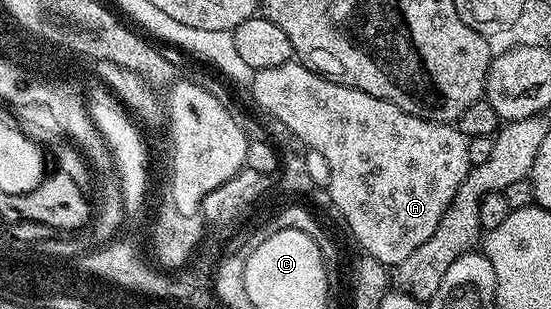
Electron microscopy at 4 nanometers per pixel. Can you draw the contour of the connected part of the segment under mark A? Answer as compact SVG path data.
M296 60L283 63L279 67L256 70L251 82L252 89L253 101L263 112L270 113L279 124L286 125L305 144L305 147L319 151L319 155L323 155L327 159L327 167L331 167L331 179L327 186L329 197L333 200L334 207L341 212L346 227L353 232L354 239L365 248L362 250L368 256L379 259L379 263L383 263L386 267L396 267L399 263L403 263L403 259L407 259L407 255L411 255L411 251L415 251L415 247L423 247L423 243L427 243L427 239L431 239L431 235L435 235L435 227L439 227L439 219L443 219L443 211L447 211L451 199L455 199L455 191L459 191L463 179L467 179L471 168L467 155L469 138L461 134L461 130L457 128L456 124L424 121L421 117L416 117L395 107L395 103L387 103L387 99L367 95L358 89L341 85L338 81L330 81L329 78L322 77L320 73L307 68L306 65L302 65Z

